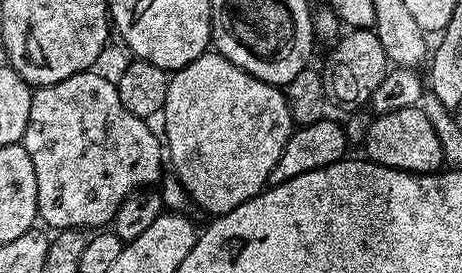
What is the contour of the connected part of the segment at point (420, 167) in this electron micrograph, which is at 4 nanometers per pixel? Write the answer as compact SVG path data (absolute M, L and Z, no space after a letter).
M420 106L376 116L365 134L363 150L370 163L396 171L411 171L414 175L436 172L445 161L439 137L435 137L435 129L431 129L431 121L427 121L427 113L423 113Z

